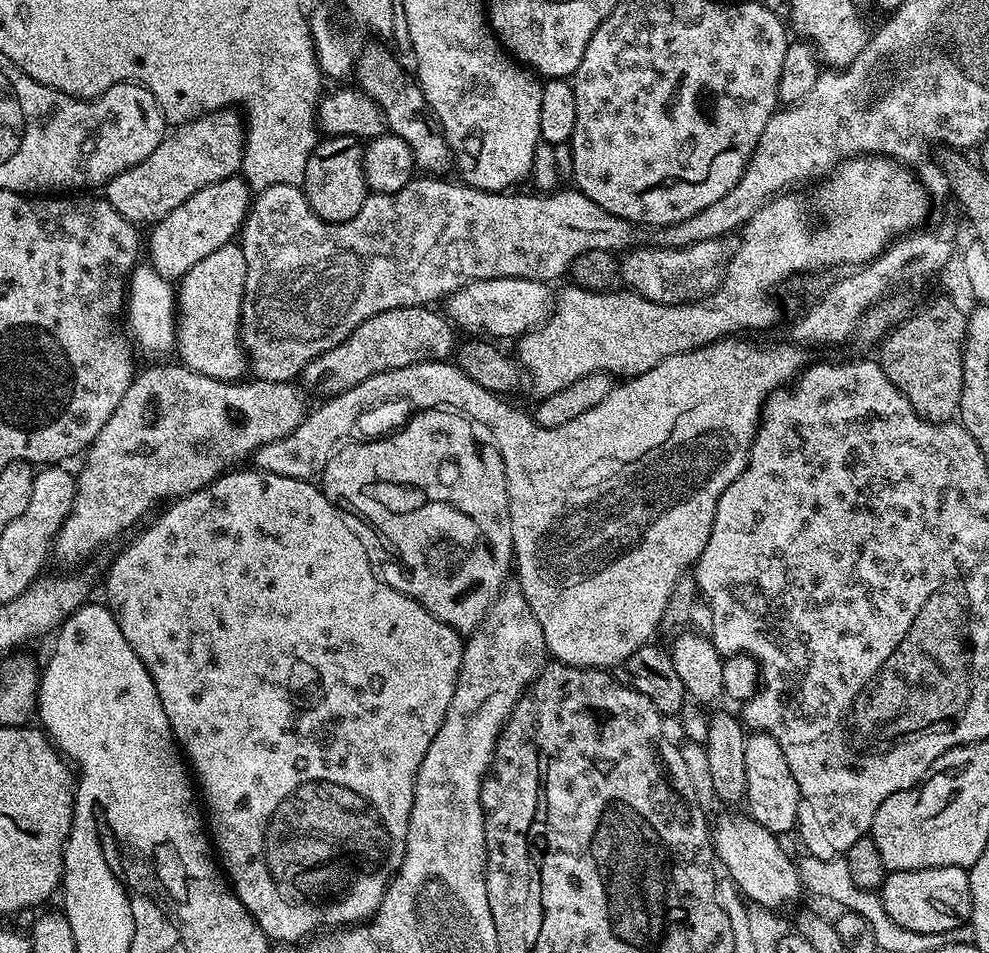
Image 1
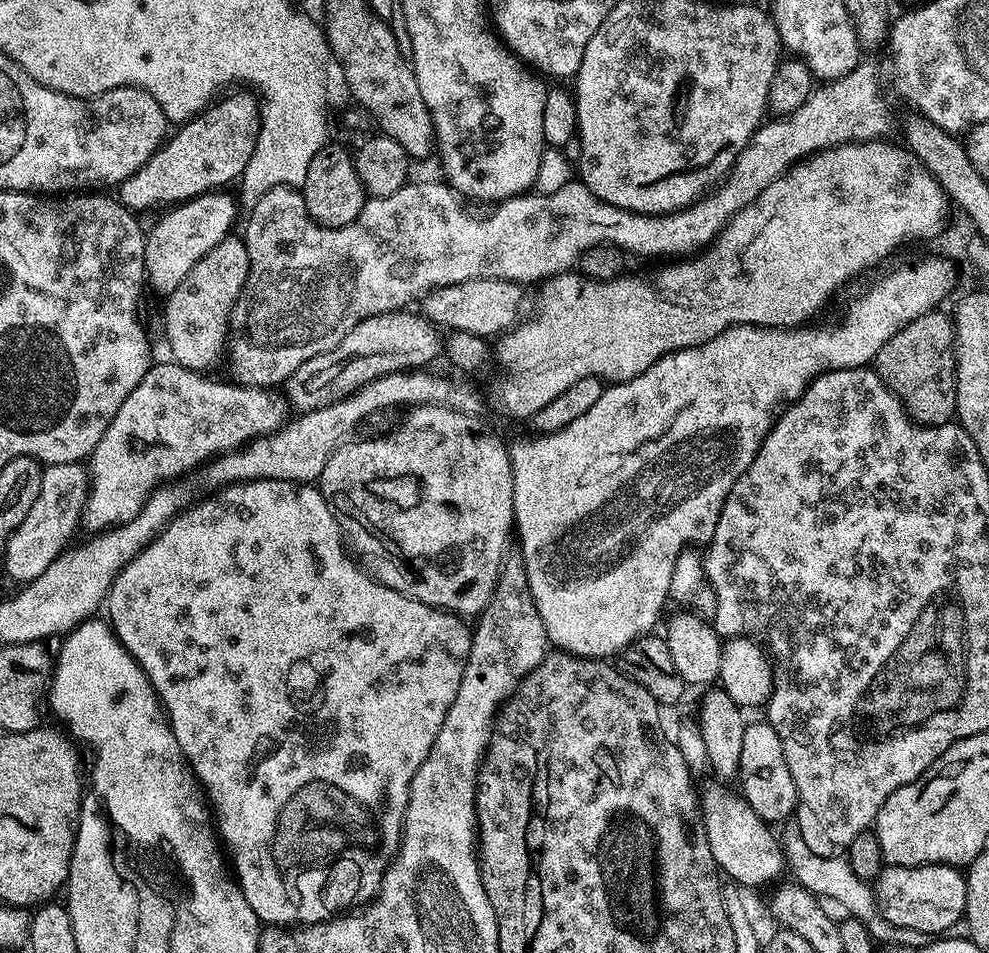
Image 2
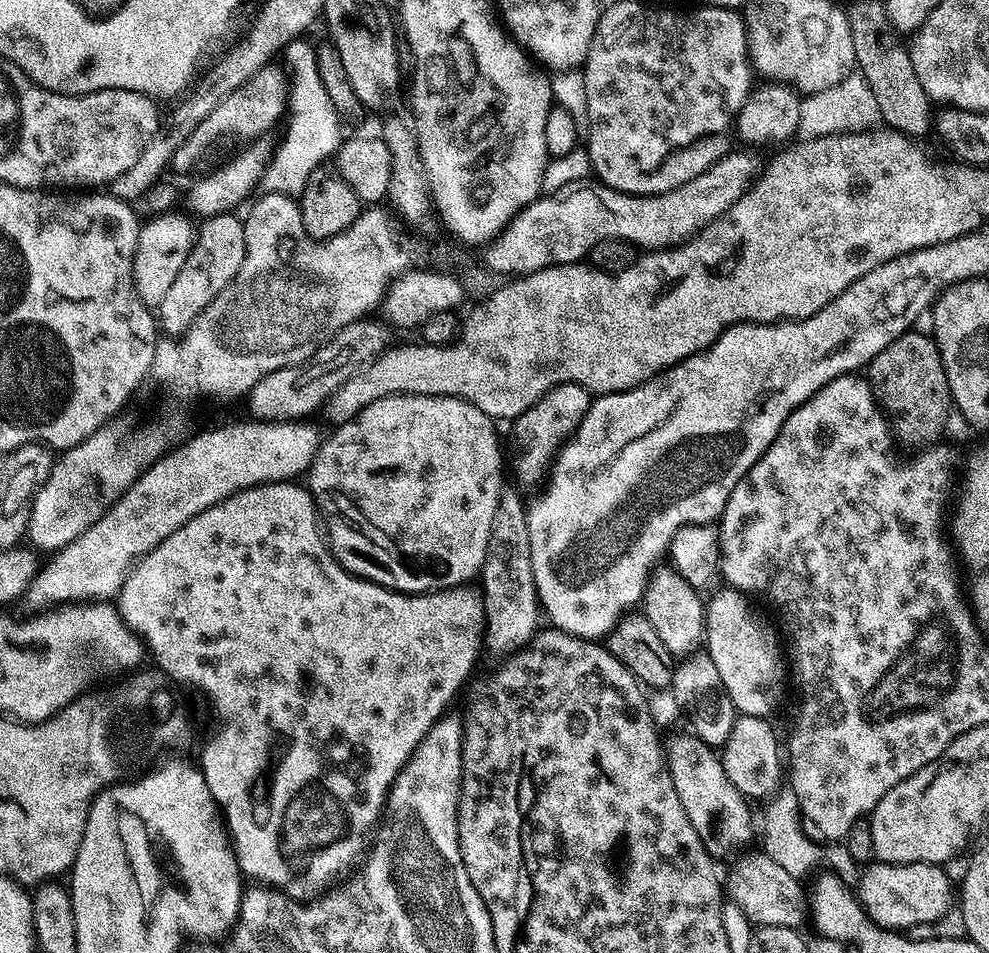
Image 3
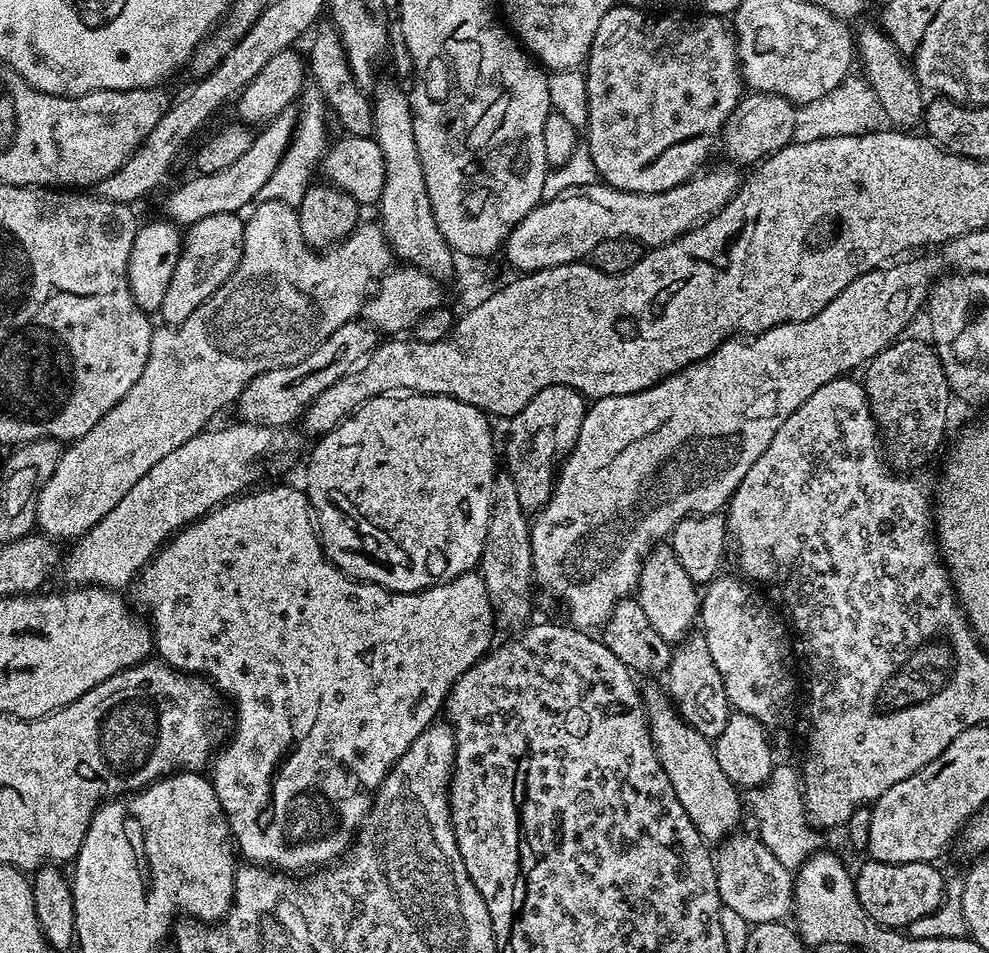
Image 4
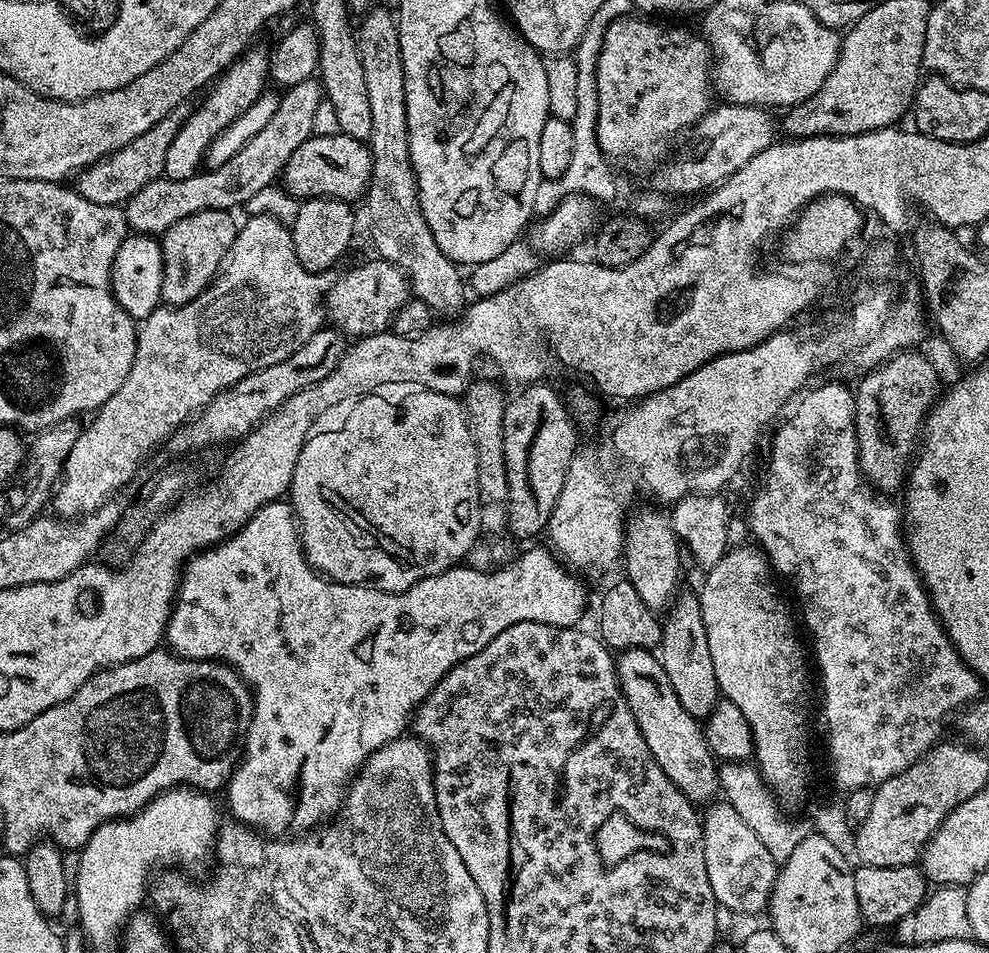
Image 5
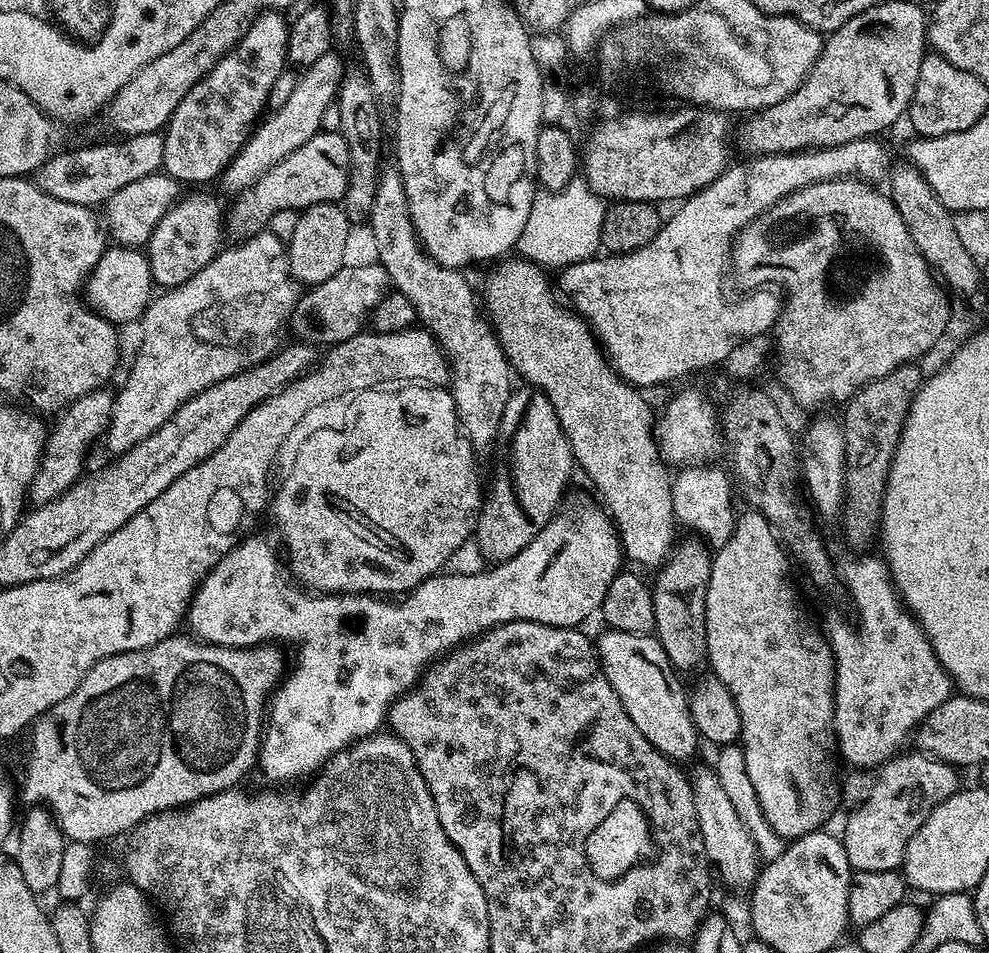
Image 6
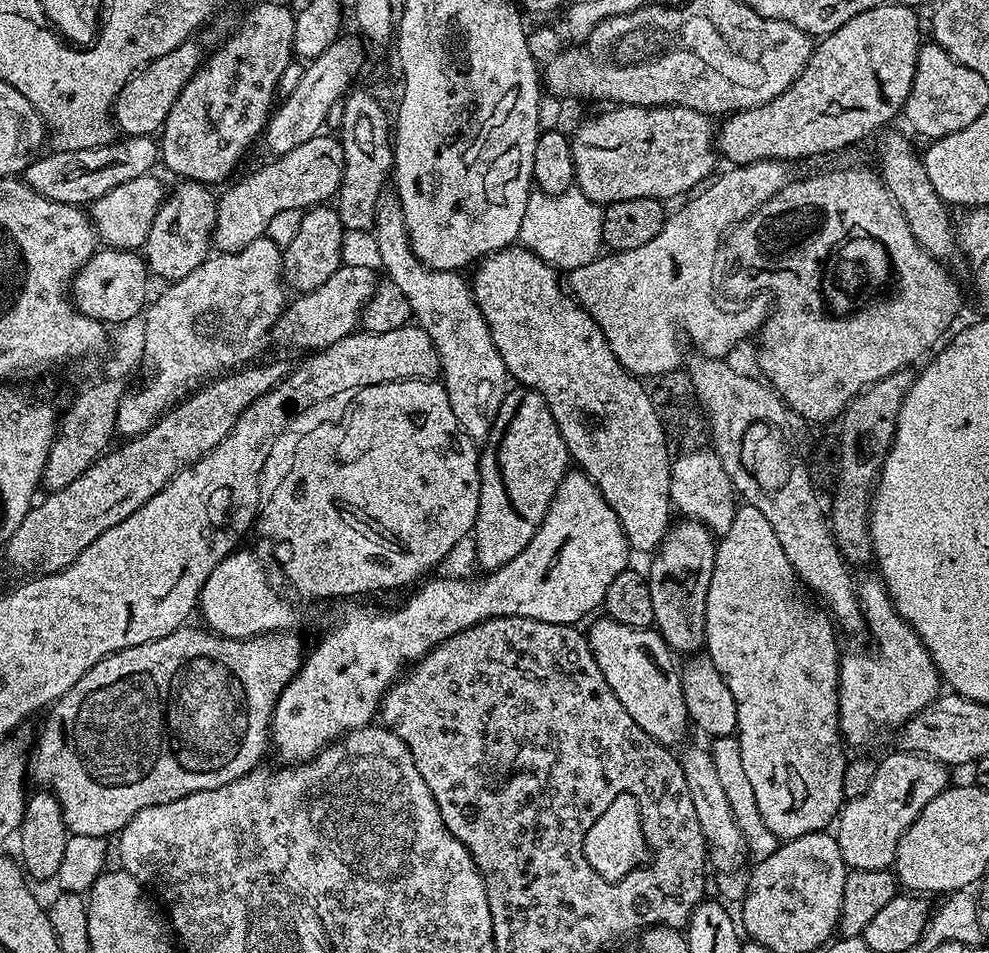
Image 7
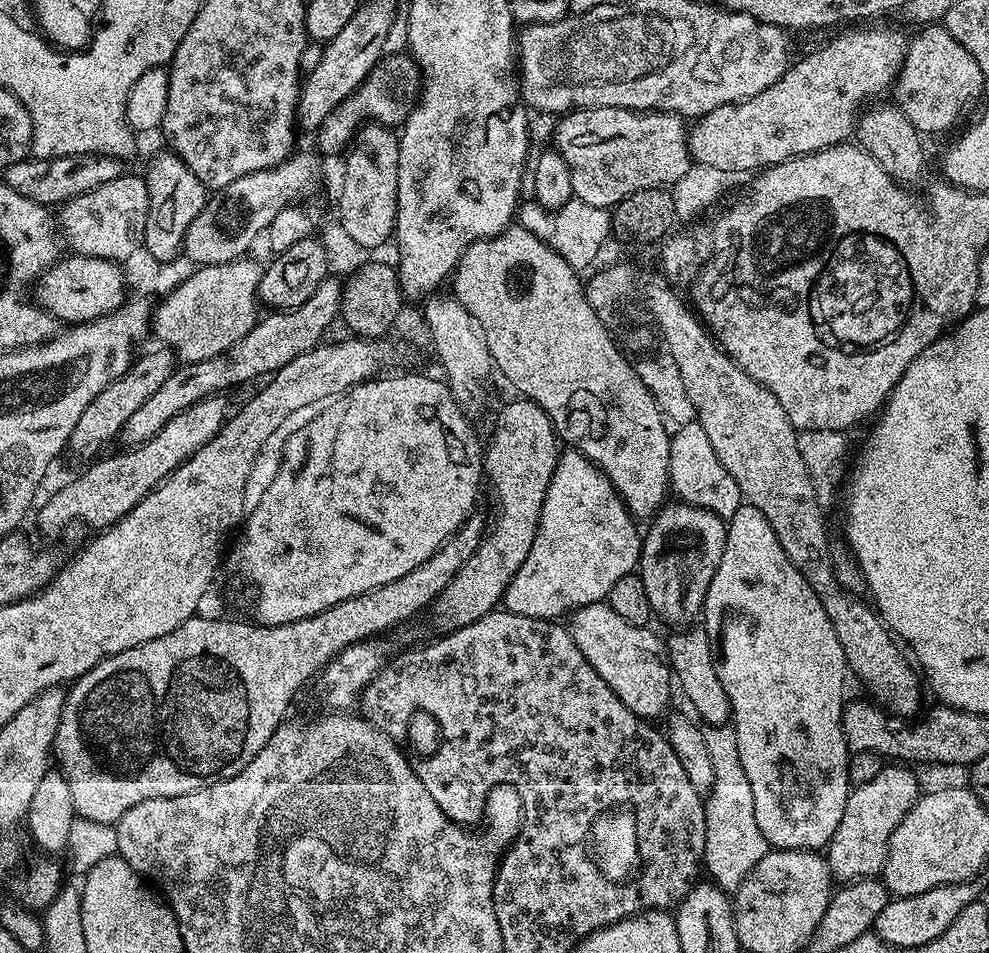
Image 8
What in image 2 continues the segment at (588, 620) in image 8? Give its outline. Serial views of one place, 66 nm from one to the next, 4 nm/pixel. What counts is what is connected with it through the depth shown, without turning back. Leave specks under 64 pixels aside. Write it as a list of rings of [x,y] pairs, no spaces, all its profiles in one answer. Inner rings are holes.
[[[723,783],[708,784],[698,796],[698,812],[704,833],[710,842],[710,854],[725,877],[752,888],[770,881],[785,871],[784,855],[777,837],[772,837],[769,821],[764,820],[746,803],[743,795],[734,793]],[[724,787],[724,788],[723,788]],[[736,795],[736,796],[735,796]]]

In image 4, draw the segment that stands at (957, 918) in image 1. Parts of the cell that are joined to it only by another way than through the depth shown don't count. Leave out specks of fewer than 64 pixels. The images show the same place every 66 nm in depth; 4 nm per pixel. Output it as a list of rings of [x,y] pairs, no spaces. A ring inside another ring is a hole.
[[[865,859],[865,864],[860,869],[855,869],[854,879],[856,882],[856,893],[858,902],[862,902],[862,910],[874,918],[874,922],[885,928],[893,930],[904,930],[914,922],[915,919],[922,918],[930,914],[934,909],[940,907],[946,895],[946,876],[936,869],[935,863],[929,862],[906,862],[905,864],[883,864],[877,860]]]

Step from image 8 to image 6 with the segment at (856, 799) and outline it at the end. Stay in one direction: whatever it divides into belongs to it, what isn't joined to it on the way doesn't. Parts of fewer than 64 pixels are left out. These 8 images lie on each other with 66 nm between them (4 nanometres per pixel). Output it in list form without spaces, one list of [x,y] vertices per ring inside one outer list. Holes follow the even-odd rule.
[[[919,750],[904,755],[893,756],[879,769],[870,798],[847,813],[842,839],[846,858],[856,872],[897,871],[903,865],[910,838],[918,834],[918,826],[926,822],[936,804],[950,798],[961,787],[957,769],[946,761]]]

